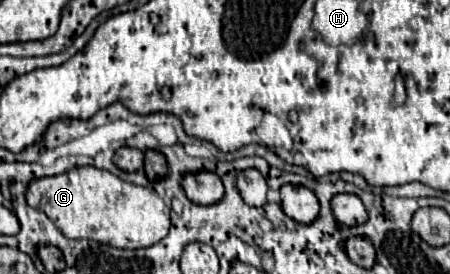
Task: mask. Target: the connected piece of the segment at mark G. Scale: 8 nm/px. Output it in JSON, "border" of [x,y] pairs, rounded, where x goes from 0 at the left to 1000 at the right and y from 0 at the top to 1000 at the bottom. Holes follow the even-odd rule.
{"border":[[[209,606],[84,650],[62,679],[58,730],[71,759],[93,766],[147,869],[227,876],[227,891],[253,905],[329,905],[356,883],[378,832],[378,766],[369,766],[373,752],[338,686],[280,672],[240,620],[218,620]],[[249,679],[258,679],[258,701],[271,679],[276,708],[244,708]]]}

